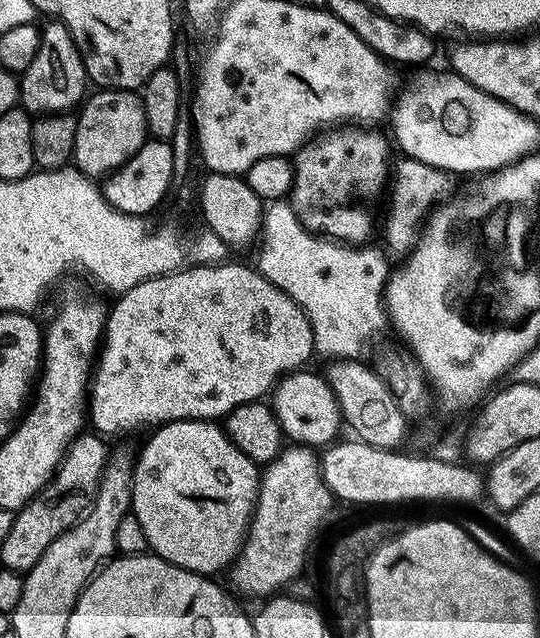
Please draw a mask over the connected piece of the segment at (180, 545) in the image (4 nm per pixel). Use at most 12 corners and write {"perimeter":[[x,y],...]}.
{"perimeter":[[166,422],[135,455],[148,550],[216,576],[261,467],[223,425]]}

